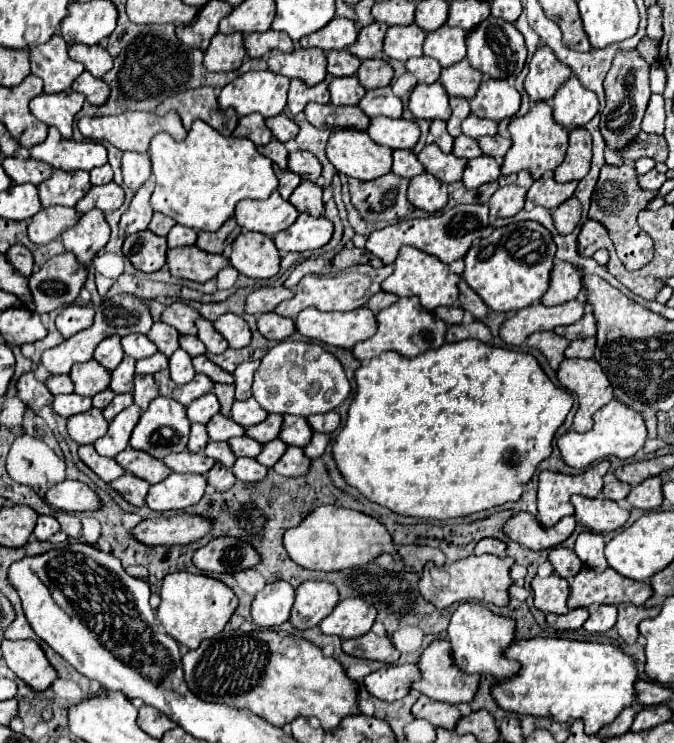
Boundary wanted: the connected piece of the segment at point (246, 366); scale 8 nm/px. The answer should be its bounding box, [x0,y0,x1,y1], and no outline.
[234,360,260,400]

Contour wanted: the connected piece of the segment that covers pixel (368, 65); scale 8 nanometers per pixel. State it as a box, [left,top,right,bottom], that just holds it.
[358,60,392,90]

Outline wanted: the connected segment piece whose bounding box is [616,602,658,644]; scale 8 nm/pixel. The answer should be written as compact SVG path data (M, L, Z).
M622 602L618 606L616 630L626 644L634 644L638 638L638 624L646 618L654 618L656 614L658 608L644 608L644 606L632 606L630 602Z

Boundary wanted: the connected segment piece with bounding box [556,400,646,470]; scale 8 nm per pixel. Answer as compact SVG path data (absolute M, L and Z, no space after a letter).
M612 400L610 404L606 404L600 412L594 414L592 420L594 420L592 430L584 434L576 434L574 430L570 430L564 436L560 436L556 442L562 460L576 470L582 470L590 466L592 462L608 458L608 456L616 456L620 460L632 458L646 442L646 426L644 426L642 416L636 410L620 404L618 400Z

